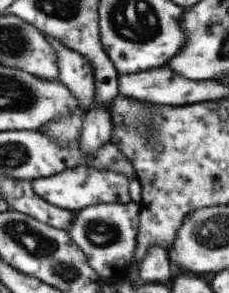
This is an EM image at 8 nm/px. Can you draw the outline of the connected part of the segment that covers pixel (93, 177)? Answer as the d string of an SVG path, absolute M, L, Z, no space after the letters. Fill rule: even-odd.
M77 166L71 172L63 170L51 178L37 178L31 182L30 186L37 196L41 196L43 201L47 200L52 206L68 211L77 211L95 204L116 203L123 205L129 203L127 180L127 177L111 170L95 170L91 167Z

